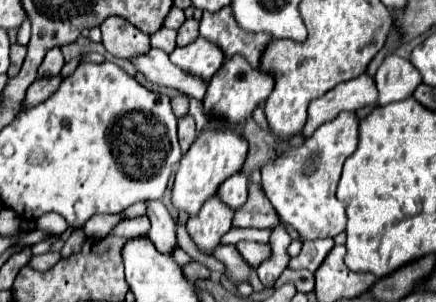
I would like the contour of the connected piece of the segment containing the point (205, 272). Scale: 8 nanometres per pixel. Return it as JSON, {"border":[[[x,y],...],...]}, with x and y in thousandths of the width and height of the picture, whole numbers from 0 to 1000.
{"border":[[[452,864],[424,877],[424,884],[420,884],[420,904],[424,904],[424,917],[429,917],[438,937],[447,937],[452,924],[479,924],[479,917],[484,917],[479,891],[466,884],[466,877],[452,871]]]}

